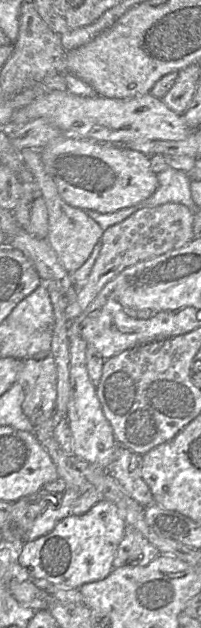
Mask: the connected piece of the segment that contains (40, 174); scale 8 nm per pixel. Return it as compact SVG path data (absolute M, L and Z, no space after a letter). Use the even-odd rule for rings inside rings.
M24 148L19 151L19 154L26 167L34 176L34 180L38 184L45 200L48 212L47 241L56 253L62 266L69 273L73 273L87 261L104 231L84 210L67 204L61 198L56 183L45 169L40 150Z

